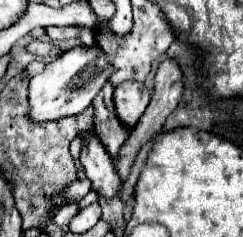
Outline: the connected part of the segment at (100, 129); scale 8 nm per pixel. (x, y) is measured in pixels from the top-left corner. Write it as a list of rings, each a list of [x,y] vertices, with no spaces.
[[[105,82],[103,88],[99,90],[99,94],[93,98],[93,122],[95,122],[95,134],[99,136],[99,140],[103,142],[103,146],[107,148],[107,152],[111,154],[111,158],[117,158],[119,148],[123,146],[123,142],[129,138],[131,130],[127,130],[117,114],[115,114],[115,104],[113,104],[113,86],[111,82]]]

